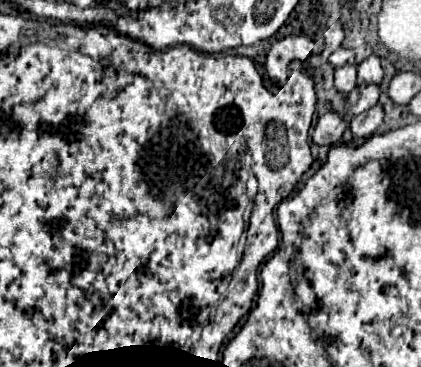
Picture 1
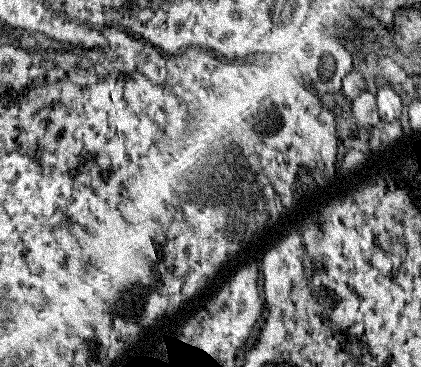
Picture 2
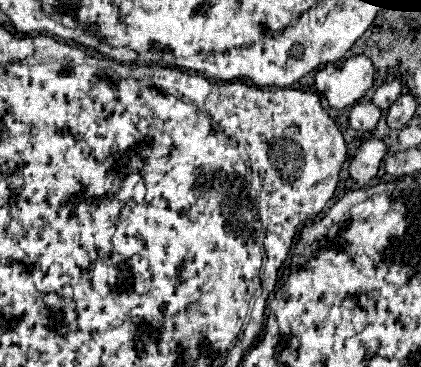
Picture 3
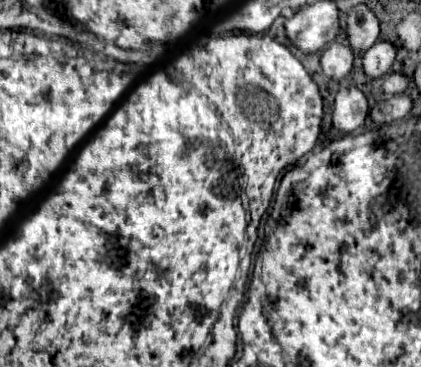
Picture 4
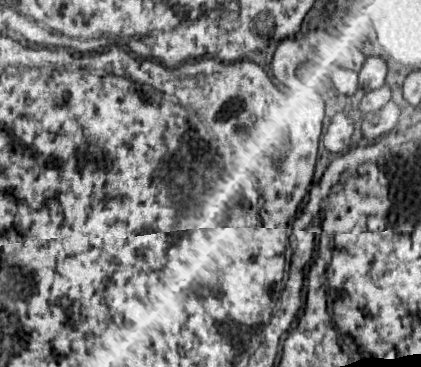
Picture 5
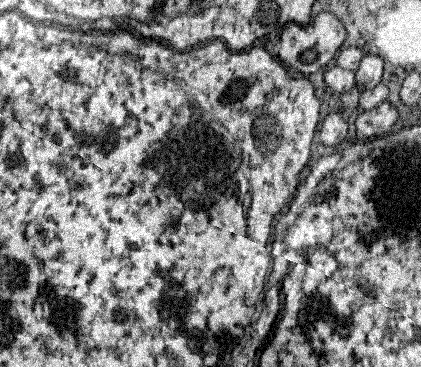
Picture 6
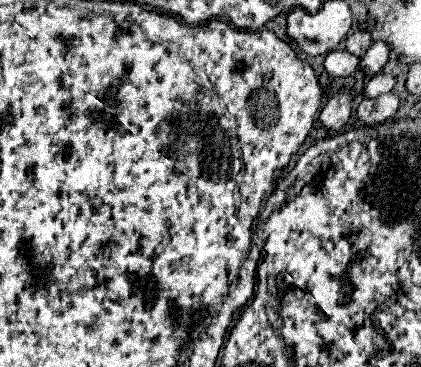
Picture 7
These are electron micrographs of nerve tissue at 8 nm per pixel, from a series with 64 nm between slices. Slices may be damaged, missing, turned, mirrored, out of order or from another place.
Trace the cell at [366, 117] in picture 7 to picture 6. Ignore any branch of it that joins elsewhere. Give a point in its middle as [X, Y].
[371, 124]

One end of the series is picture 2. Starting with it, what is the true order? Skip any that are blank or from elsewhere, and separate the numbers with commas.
2, 1, 5, 6, 7, 3, 4

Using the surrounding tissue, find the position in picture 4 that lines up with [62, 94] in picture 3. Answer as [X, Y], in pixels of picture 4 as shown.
[57, 91]

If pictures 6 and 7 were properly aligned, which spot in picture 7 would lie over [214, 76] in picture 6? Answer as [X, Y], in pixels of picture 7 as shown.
[217, 53]

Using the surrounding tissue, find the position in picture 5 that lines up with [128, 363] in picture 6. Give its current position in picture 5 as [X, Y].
[150, 355]

